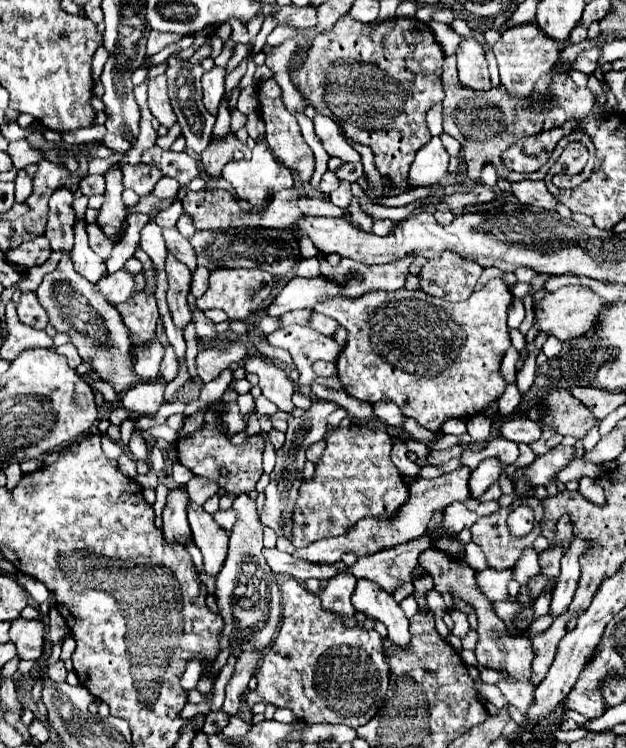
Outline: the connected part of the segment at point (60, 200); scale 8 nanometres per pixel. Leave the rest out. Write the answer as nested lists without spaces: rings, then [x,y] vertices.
[[[58,188],[50,196],[48,202],[48,224],[46,224],[46,238],[50,240],[52,252],[66,250],[70,252],[74,246],[74,214],[72,214],[74,194],[68,188]]]

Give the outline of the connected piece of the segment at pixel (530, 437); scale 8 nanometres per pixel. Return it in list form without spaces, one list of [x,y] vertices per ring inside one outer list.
[[[526,416],[506,420],[498,432],[500,432],[502,438],[512,440],[512,442],[516,442],[516,444],[520,444],[520,442],[522,442],[522,444],[532,444],[532,442],[540,440],[540,436],[542,436],[538,422],[528,420]]]

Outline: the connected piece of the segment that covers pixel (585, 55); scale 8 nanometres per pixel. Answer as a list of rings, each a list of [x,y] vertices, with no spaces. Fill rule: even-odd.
[[[590,48],[590,50],[584,50],[582,54],[578,54],[578,60],[574,60],[570,64],[572,70],[582,70],[584,74],[592,74],[596,70],[596,62],[598,62],[598,56],[596,54],[596,48]]]

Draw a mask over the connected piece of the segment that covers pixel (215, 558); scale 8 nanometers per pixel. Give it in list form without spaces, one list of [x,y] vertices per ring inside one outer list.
[[[198,504],[188,506],[188,522],[192,530],[192,540],[202,550],[206,574],[216,576],[218,570],[222,570],[222,562],[226,560],[228,534]]]

